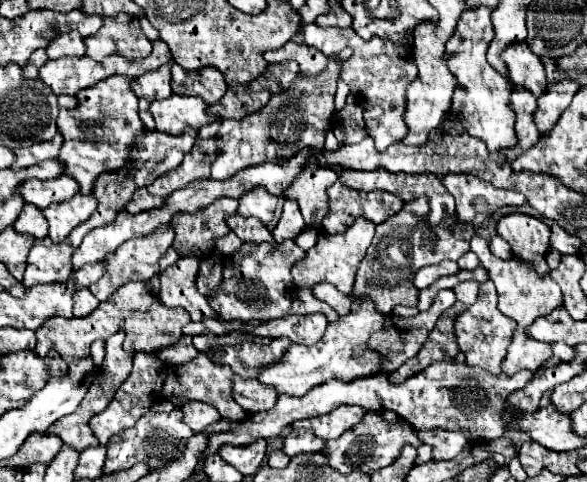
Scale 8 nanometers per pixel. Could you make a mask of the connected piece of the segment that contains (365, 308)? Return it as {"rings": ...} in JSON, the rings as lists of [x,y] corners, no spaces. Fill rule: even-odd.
{"rings":[[[349,294],[349,298],[353,302],[349,316],[339,318],[337,322],[329,324],[325,330],[325,336],[311,348],[301,346],[301,344],[291,344],[289,350],[285,352],[285,358],[281,358],[281,362],[261,368],[261,374],[257,376],[257,380],[261,380],[261,384],[273,386],[277,390],[277,394],[305,396],[313,386],[319,386],[321,382],[327,382],[333,378],[351,382],[355,378],[377,372],[381,356],[367,346],[367,340],[373,332],[381,330],[383,314],[375,308],[375,304],[369,296],[355,298],[353,294]]]}

